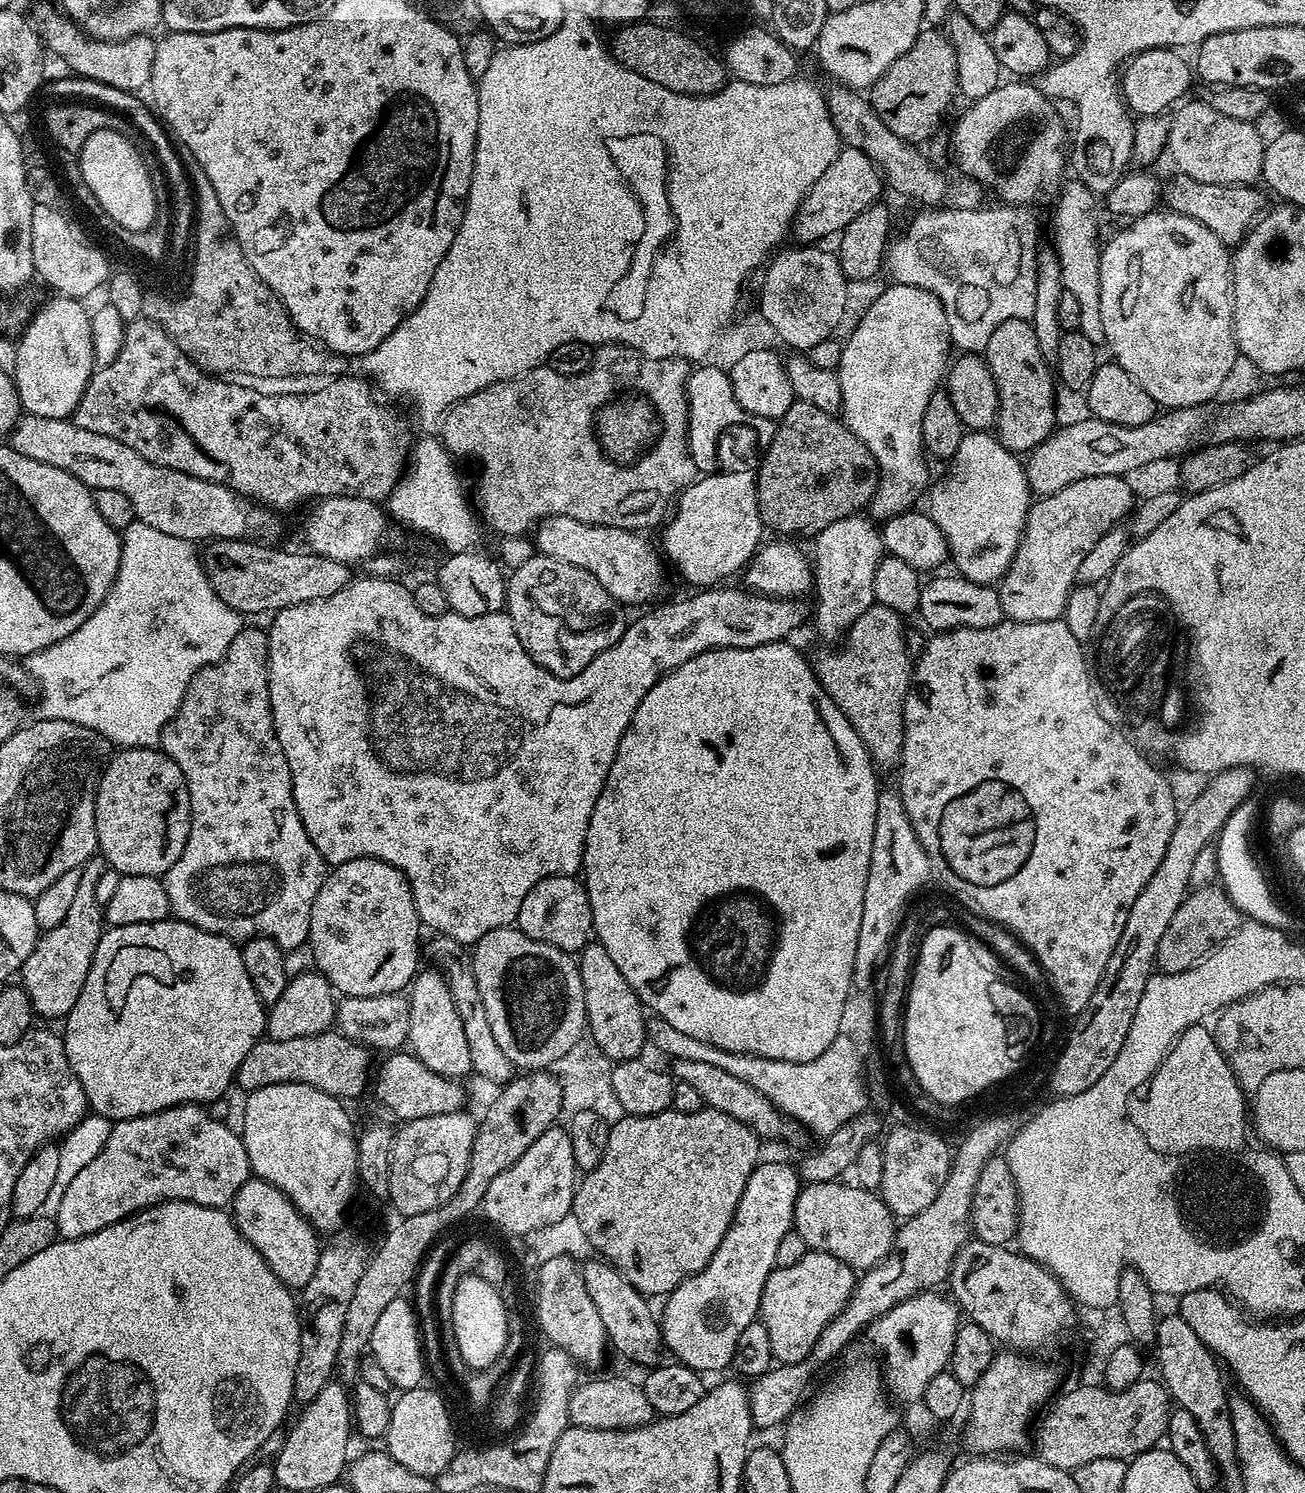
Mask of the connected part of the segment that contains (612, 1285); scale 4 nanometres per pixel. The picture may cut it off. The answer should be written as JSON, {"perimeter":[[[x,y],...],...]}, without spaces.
{"perimeter":[[[603,1258],[584,1260],[580,1273],[586,1294],[590,1294],[590,1302],[594,1302],[594,1307],[602,1318],[602,1326],[606,1326],[608,1343],[614,1352],[636,1364],[655,1365],[661,1359],[662,1337],[657,1313],[652,1313],[652,1308],[648,1305],[651,1303],[637,1288],[630,1286],[630,1282],[626,1282],[617,1268]]]}

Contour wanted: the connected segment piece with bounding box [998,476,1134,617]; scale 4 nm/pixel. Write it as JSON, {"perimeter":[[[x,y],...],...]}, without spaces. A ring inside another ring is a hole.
{"perimeter":[[[1123,476],[1082,478],[1078,486],[1066,486],[1061,492],[1037,499],[1029,507],[1017,552],[1032,552],[1032,556],[1024,556],[1028,560],[1024,564],[1014,554],[1006,574],[998,581],[1002,610],[1008,608],[1005,617],[1012,608],[1056,608],[1059,617],[1063,617],[1068,594],[1078,580],[1076,571],[1082,566],[1082,558],[1094,550],[1102,534],[1117,527],[1120,519],[1133,511],[1134,499],[1128,482]],[[1028,568],[1032,568],[1032,576],[1024,576]],[[1028,596],[1036,596],[1036,600],[1028,600]]]}

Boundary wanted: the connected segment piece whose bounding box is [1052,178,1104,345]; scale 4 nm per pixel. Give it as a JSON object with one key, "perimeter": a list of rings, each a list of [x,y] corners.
{"perimeter":[[[1069,180],[1069,184],[1067,181],[1059,193],[1060,213],[1052,220],[1056,227],[1054,248],[1060,257],[1060,267],[1064,270],[1065,289],[1077,296],[1081,307],[1079,331],[1084,332],[1090,342],[1099,345],[1104,339],[1104,331],[1100,309],[1100,261],[1096,257],[1099,257],[1102,248],[1099,243],[1096,245],[1096,216],[1092,213],[1097,197],[1081,180]]]}

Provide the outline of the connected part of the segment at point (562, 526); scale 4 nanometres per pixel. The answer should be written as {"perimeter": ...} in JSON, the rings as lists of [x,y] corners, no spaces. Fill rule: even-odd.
{"perimeter":[[[548,516],[535,525],[535,532],[534,543],[539,555],[558,558],[558,562],[570,562],[570,566],[582,566],[582,570],[594,574],[594,578],[602,582],[606,594],[619,600],[621,605],[647,605],[663,597],[660,595],[664,592],[666,564],[657,545],[655,548],[644,534],[614,526],[584,524],[578,518],[565,516]]]}

